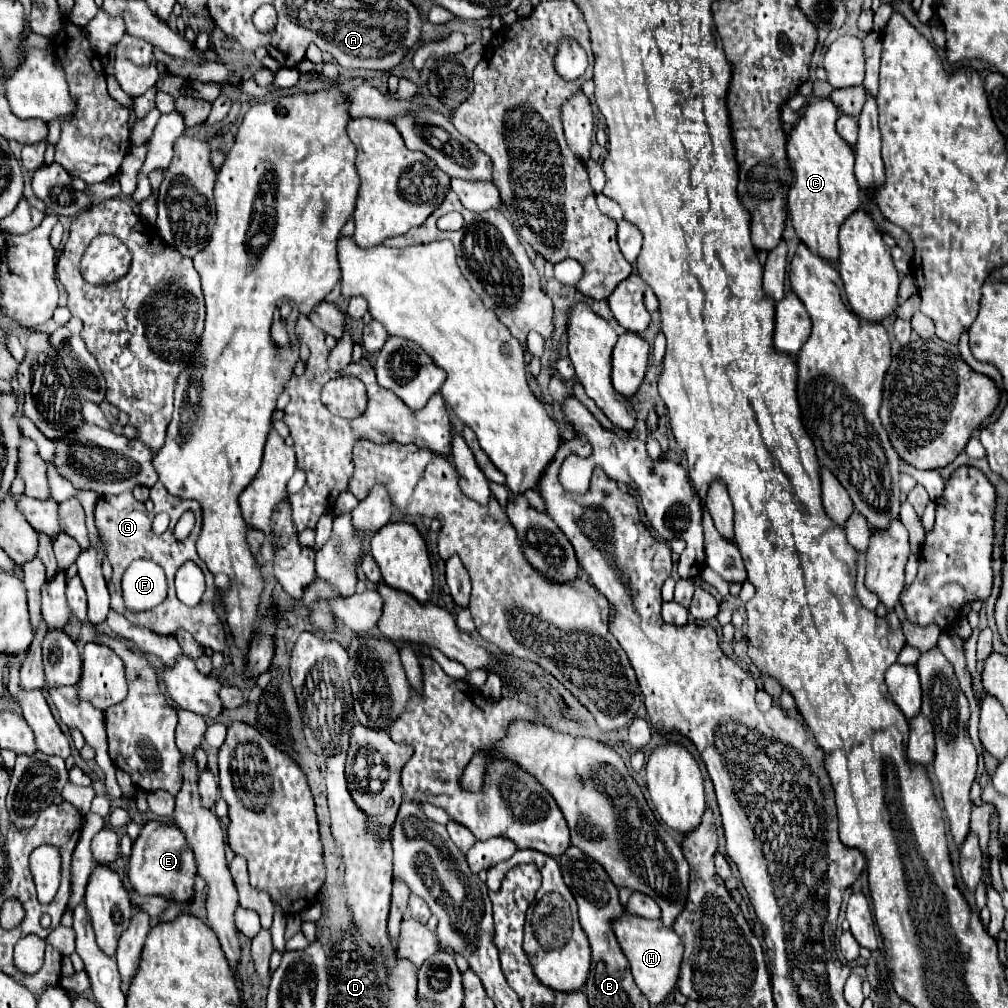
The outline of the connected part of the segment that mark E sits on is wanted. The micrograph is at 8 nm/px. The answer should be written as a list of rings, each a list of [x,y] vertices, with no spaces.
[[[145,823],[141,835],[133,843],[133,853],[129,861],[129,879],[133,889],[139,895],[163,895],[169,901],[191,903],[195,897],[195,875],[197,861],[193,849],[185,839],[185,833],[173,823]]]

